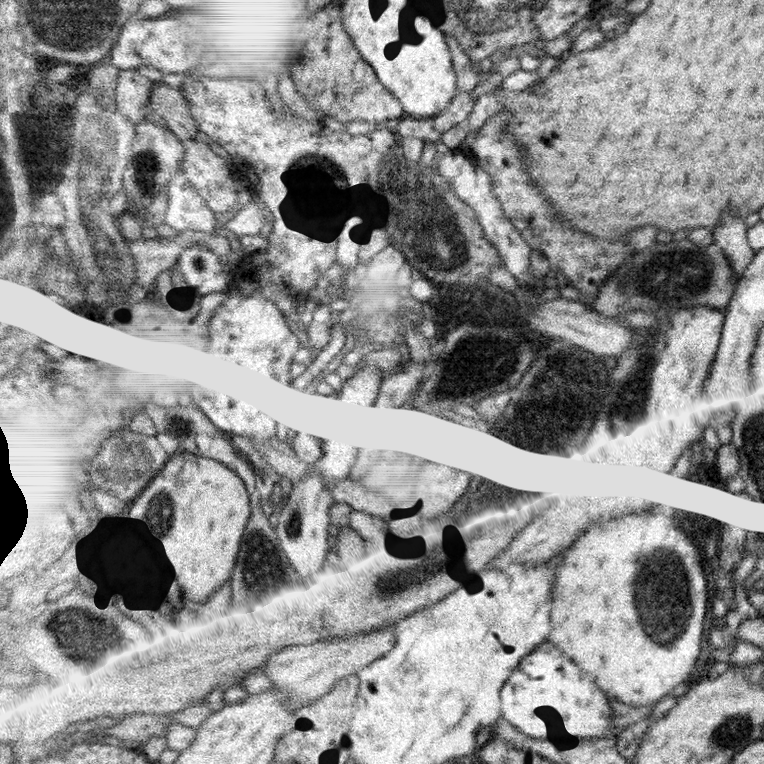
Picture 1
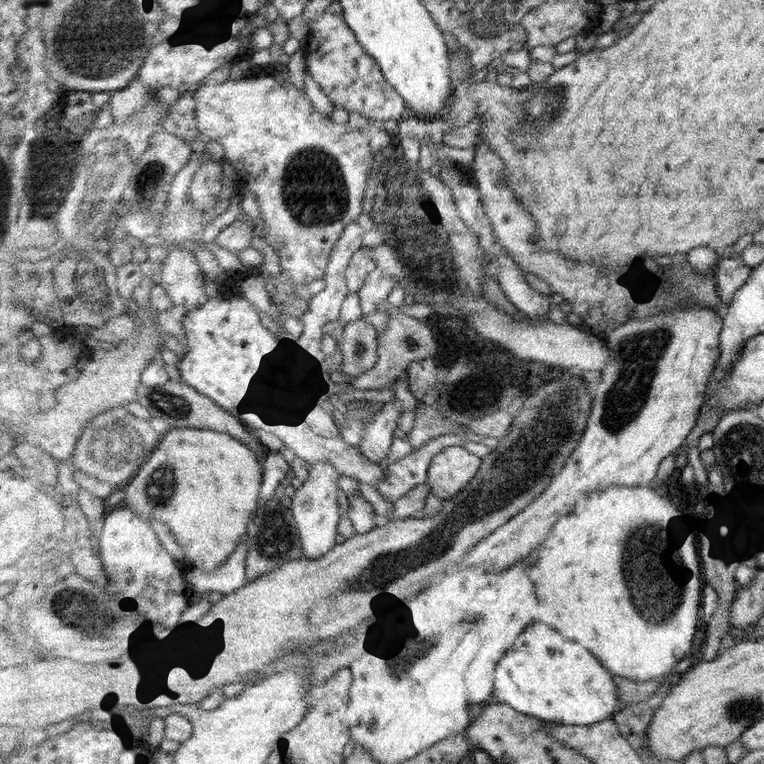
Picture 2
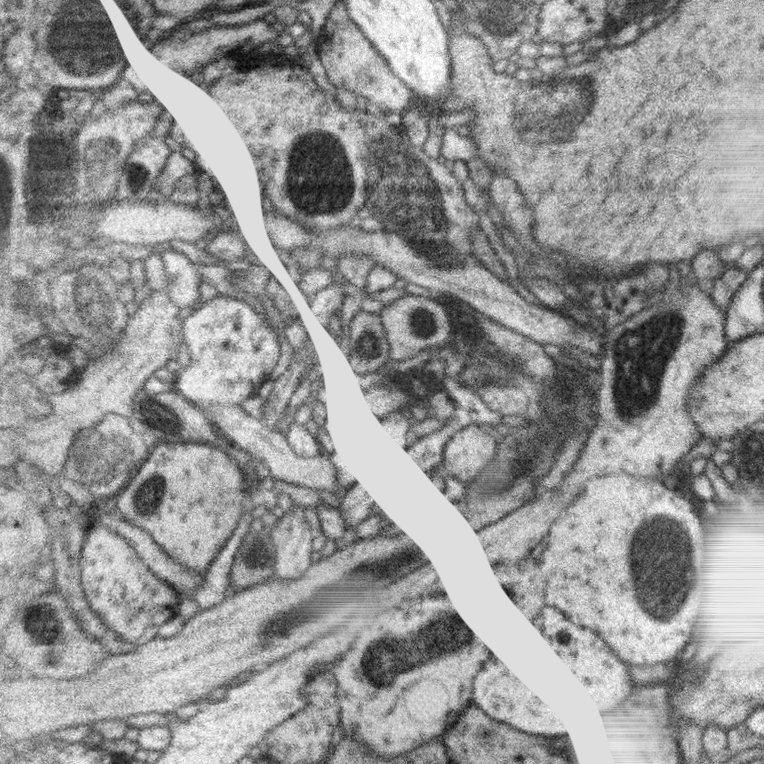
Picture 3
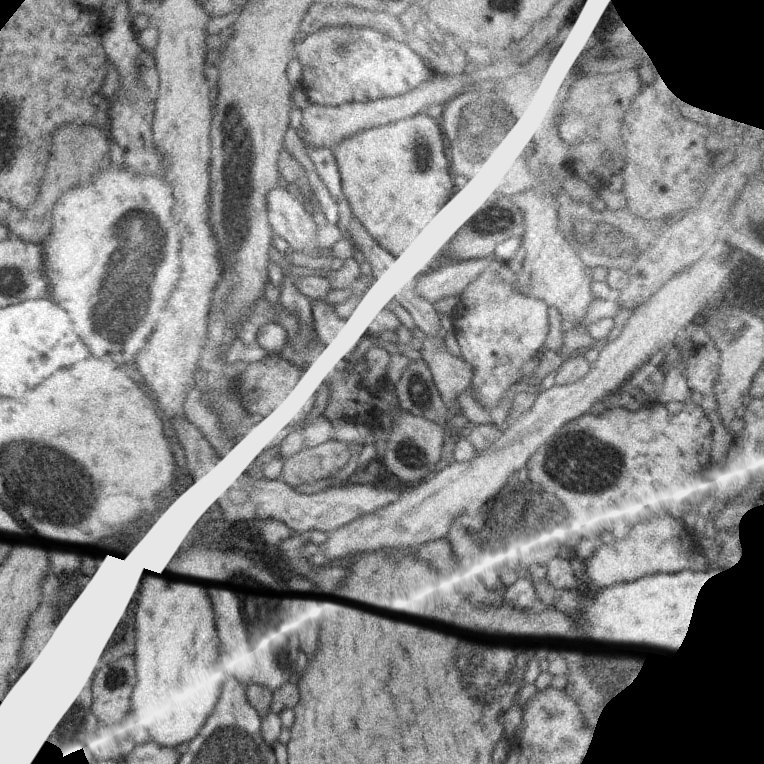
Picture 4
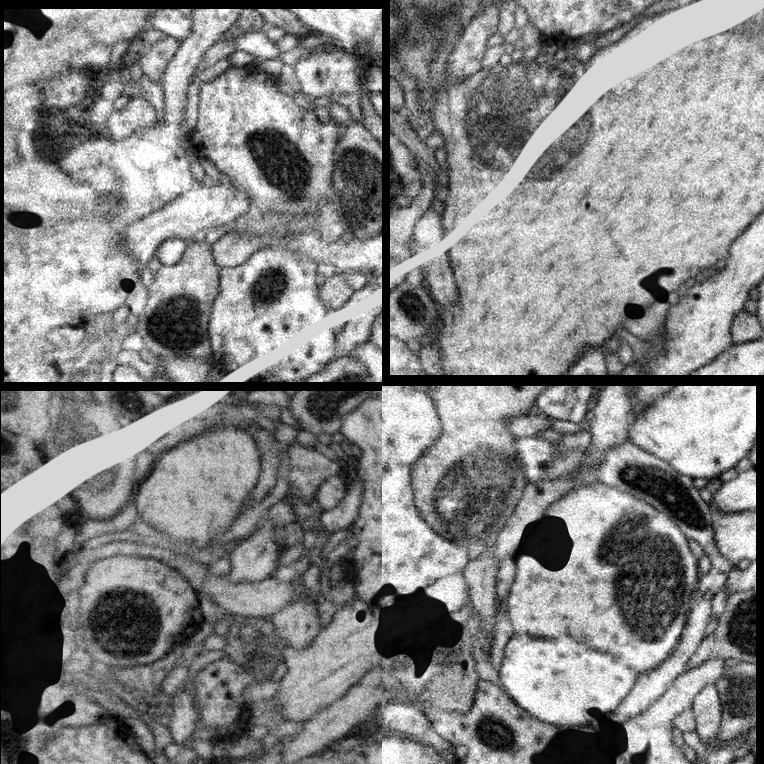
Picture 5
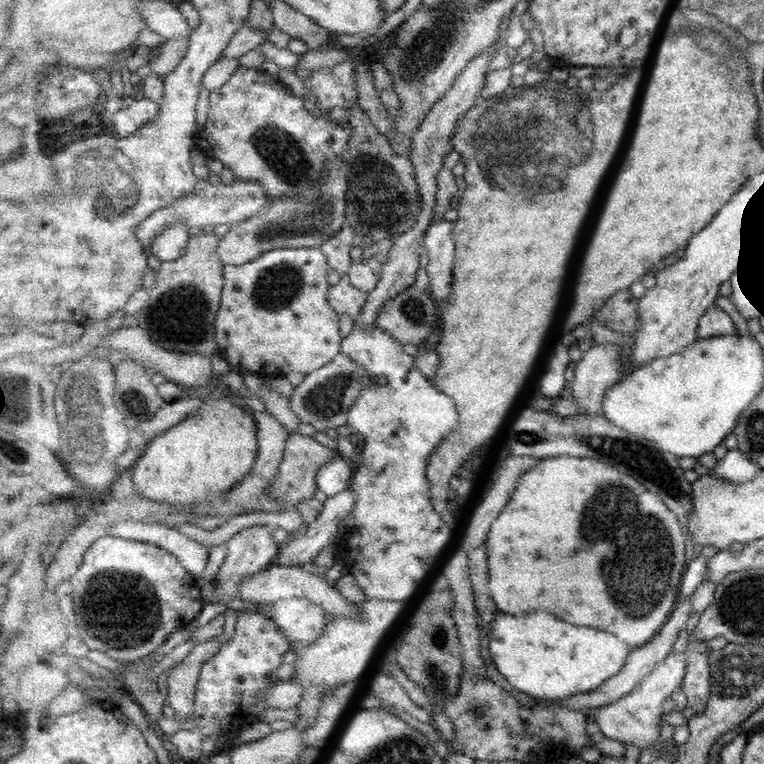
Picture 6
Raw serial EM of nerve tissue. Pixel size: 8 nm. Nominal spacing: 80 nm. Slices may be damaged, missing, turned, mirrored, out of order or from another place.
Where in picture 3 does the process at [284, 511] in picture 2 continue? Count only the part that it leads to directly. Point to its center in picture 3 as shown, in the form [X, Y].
[257, 562]

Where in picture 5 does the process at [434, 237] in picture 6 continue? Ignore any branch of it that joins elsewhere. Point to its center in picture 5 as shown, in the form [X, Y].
[430, 238]

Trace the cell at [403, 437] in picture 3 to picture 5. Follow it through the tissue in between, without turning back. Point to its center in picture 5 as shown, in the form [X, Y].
[332, 521]

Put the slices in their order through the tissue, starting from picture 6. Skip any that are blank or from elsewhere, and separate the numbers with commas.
6, 5, 4, 3, 2, 1

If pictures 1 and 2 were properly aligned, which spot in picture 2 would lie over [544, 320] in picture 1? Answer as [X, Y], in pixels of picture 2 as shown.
[545, 345]

